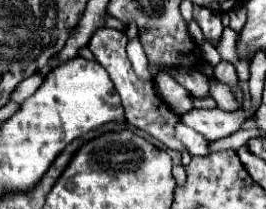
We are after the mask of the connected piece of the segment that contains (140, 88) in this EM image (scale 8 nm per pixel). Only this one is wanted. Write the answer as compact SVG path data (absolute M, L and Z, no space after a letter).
M100 28L92 34L90 42L88 42L88 48L92 50L94 58L106 68L106 72L110 74L120 98L122 98L122 106L124 106L124 114L126 114L126 122L140 128L140 130L146 130L148 134L152 134L154 138L158 138L160 142L164 142L168 148L172 150L178 150L178 152L184 152L186 148L174 138L174 124L178 122L178 116L162 102L162 98L154 92L154 84L152 82L142 82L136 78L132 66L130 66L130 60L126 56L126 34L124 32L118 32L114 28Z

